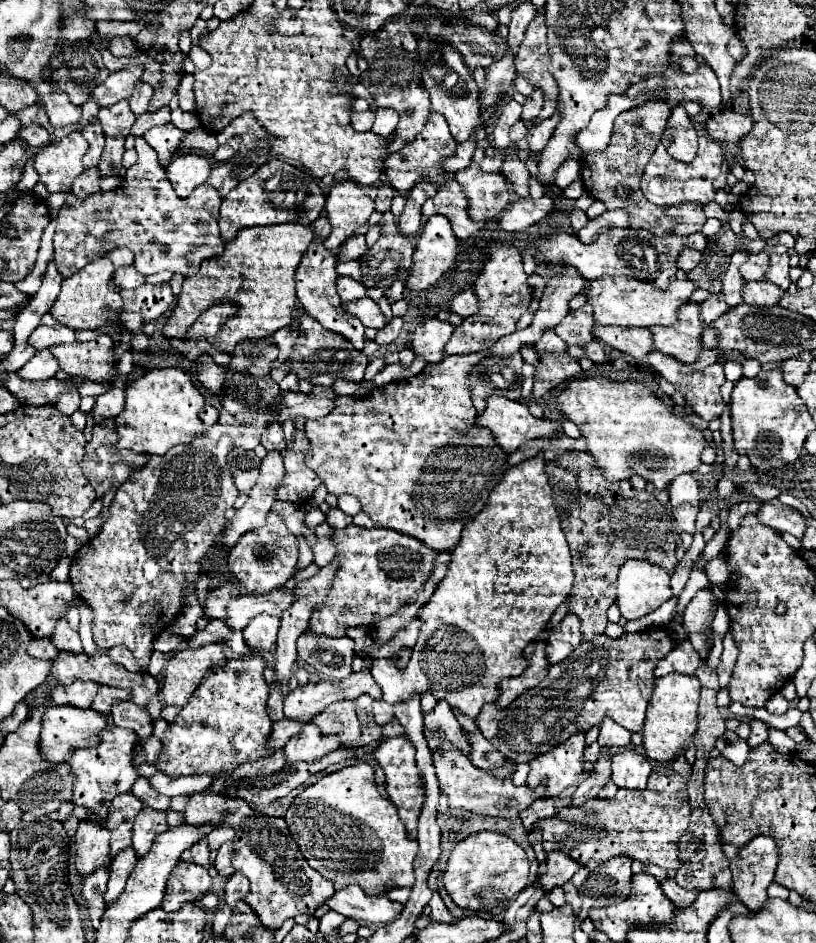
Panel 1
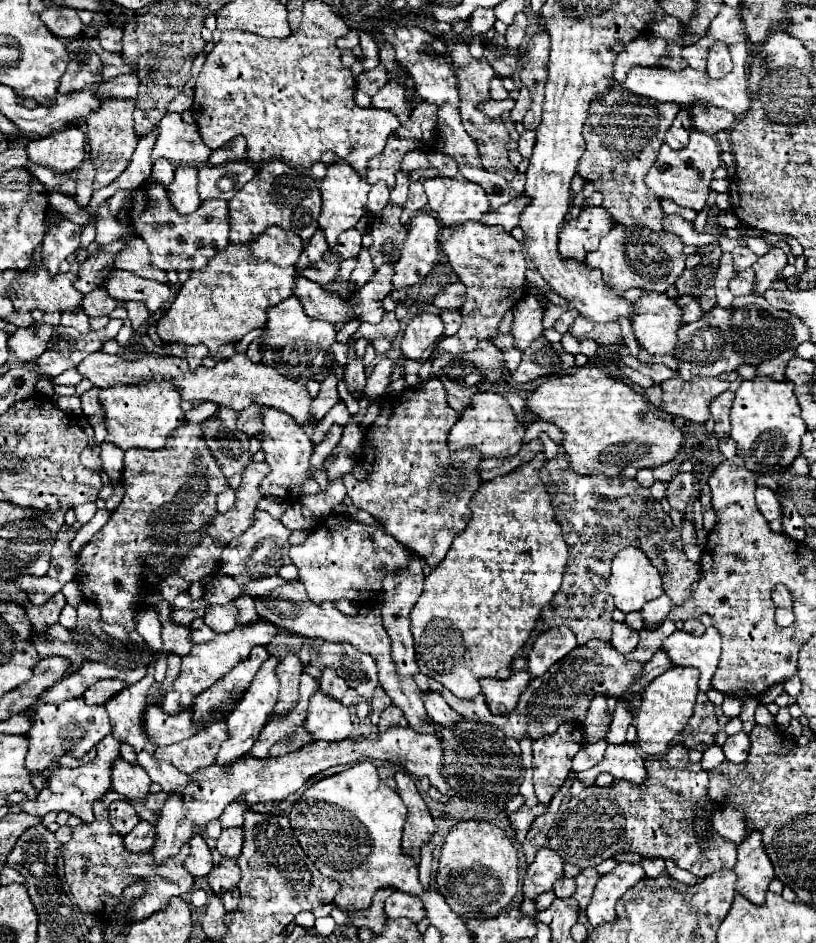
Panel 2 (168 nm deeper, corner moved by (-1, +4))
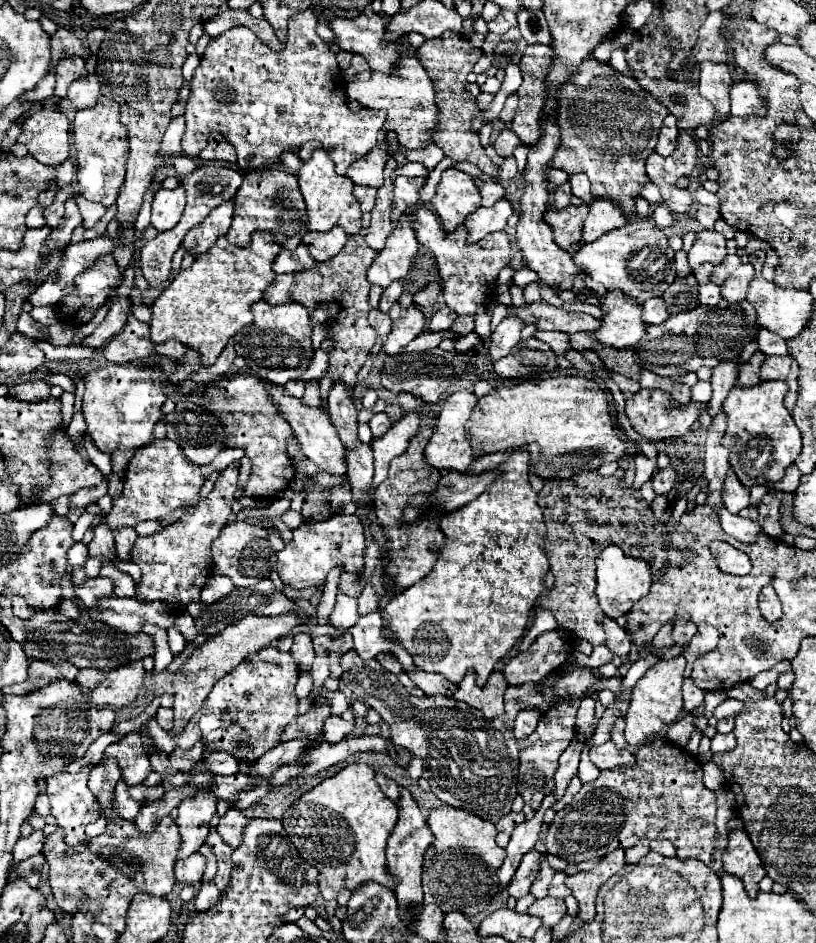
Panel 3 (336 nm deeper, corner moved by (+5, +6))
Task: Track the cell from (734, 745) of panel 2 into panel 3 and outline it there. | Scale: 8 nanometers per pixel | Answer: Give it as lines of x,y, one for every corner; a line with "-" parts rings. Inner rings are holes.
716,733
716,735
712,737
712,753
732,751
734,747
736,747
736,737
734,737
734,733
728,733
728,735

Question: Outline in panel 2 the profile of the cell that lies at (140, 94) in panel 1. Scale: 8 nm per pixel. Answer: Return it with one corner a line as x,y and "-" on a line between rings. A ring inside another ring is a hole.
118,75
100,85
98,97
102,99
134,99
138,95
138,77
136,75

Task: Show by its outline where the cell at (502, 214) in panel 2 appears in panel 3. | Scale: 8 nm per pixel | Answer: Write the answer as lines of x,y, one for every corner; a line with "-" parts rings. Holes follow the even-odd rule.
500,199
498,203
494,203
490,209
486,207
478,207
474,213
470,213
470,217
466,217
464,227
468,231
468,243
476,243
480,239
484,239
488,233
494,231
502,231
508,217
514,213
512,205
508,199

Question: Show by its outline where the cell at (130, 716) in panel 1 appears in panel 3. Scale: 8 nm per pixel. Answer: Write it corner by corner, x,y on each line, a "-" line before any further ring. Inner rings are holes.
274,647
262,649
214,685
206,699
208,703
190,719
188,727
178,737
170,731
172,741
182,749
190,749
196,741
202,741
212,751
226,751
240,763
256,763
280,743
280,733
298,715
298,697
294,693
298,677
300,669
292,653
282,653

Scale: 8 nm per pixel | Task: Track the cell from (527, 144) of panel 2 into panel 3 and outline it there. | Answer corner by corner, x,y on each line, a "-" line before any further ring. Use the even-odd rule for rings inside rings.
502,129
494,141
494,149
500,157
510,157
518,143
520,143
520,139
516,133
512,133
510,129

